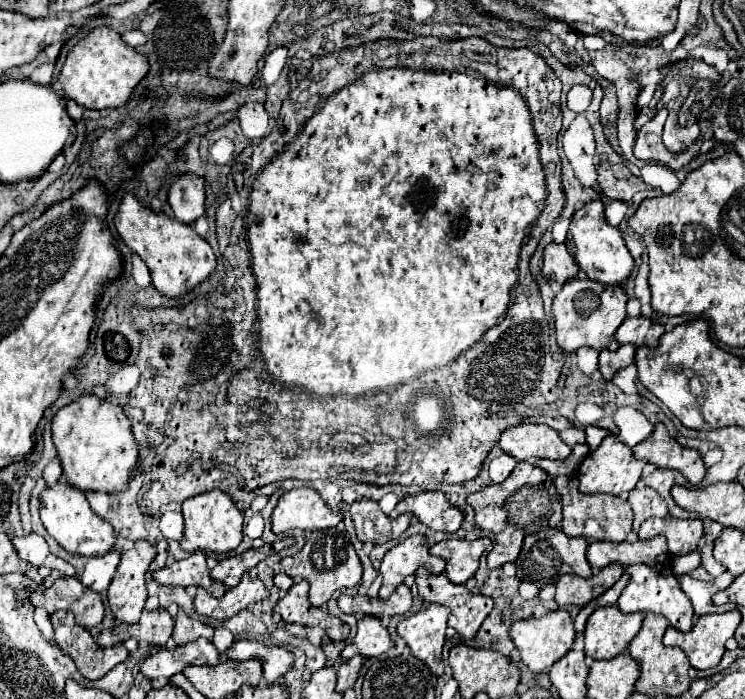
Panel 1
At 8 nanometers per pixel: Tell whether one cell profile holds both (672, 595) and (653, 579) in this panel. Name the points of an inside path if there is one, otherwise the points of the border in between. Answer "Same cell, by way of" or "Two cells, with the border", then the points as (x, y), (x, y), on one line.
Same cell, by way of (663, 597), (653, 599)

